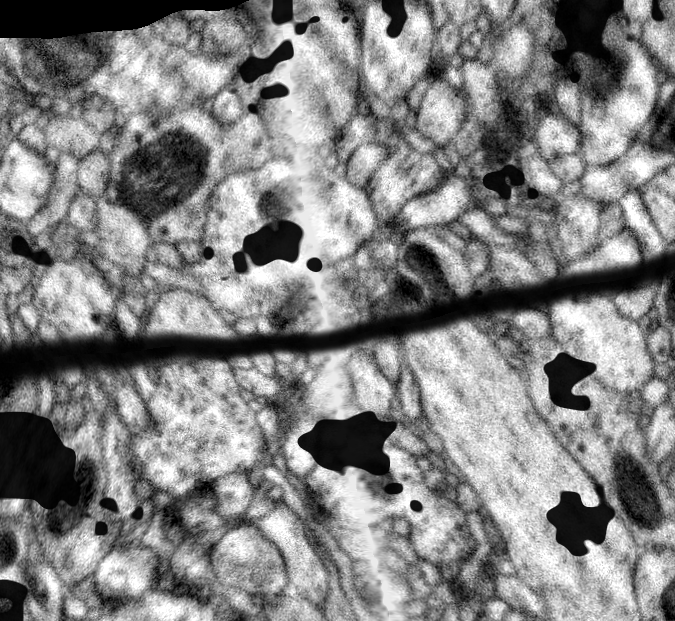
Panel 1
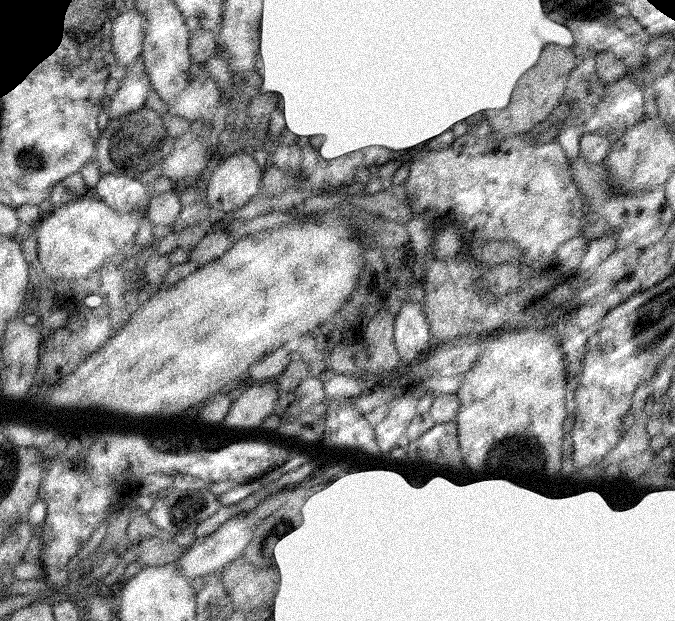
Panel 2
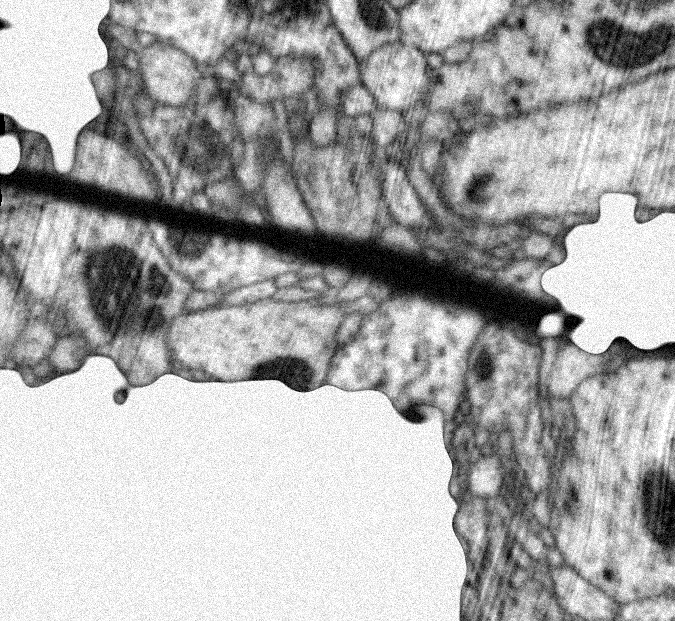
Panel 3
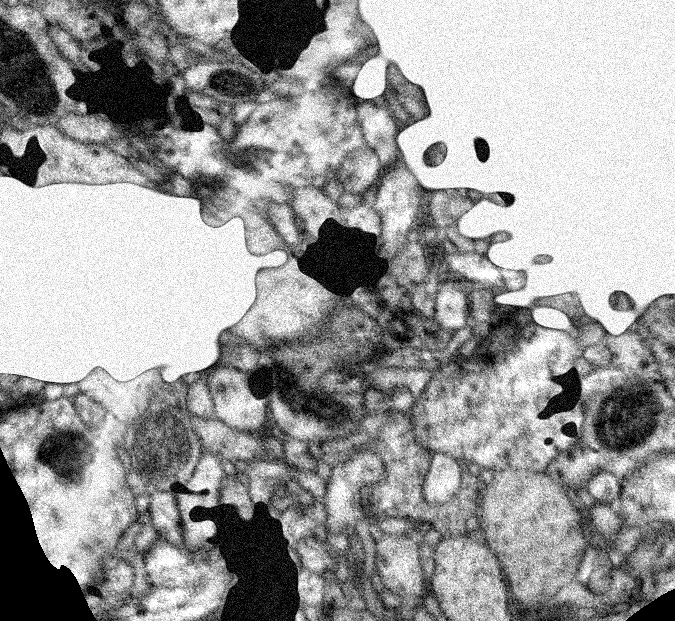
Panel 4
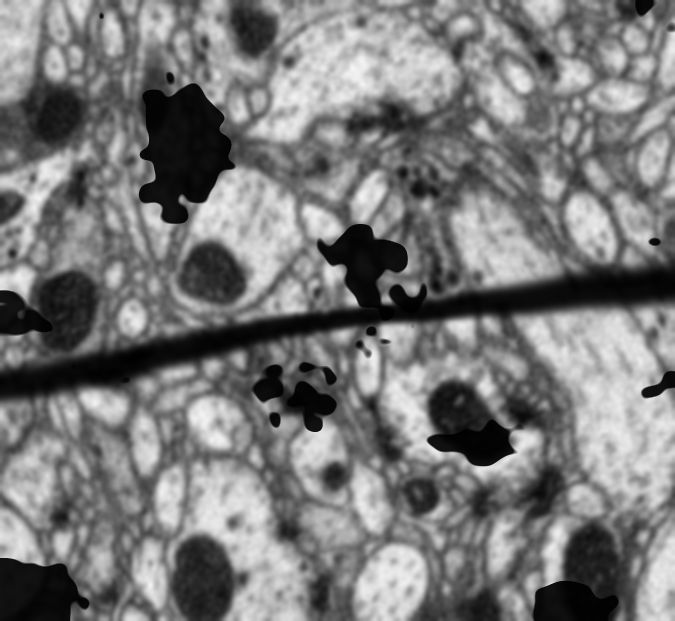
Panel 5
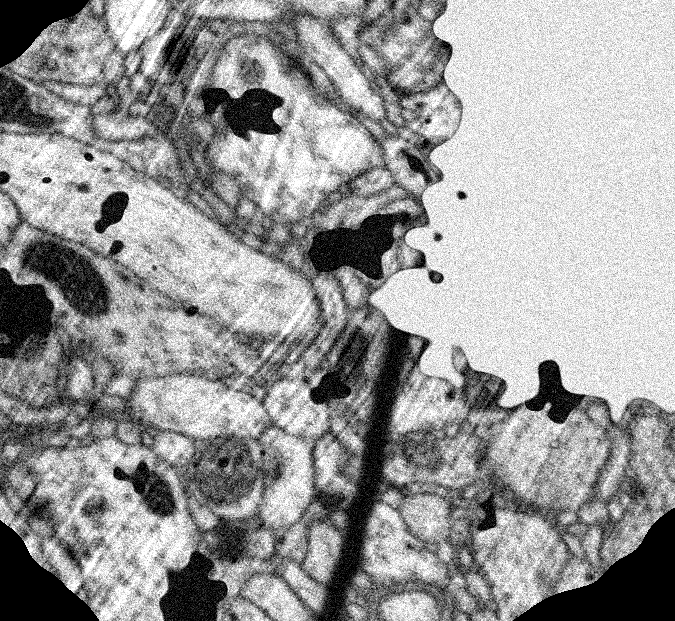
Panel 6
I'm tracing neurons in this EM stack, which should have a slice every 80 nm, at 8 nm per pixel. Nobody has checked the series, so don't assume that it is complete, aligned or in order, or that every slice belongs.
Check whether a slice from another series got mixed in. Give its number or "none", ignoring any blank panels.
none

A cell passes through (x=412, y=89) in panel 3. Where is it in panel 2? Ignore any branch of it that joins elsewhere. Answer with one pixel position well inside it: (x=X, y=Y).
(x=234, y=182)

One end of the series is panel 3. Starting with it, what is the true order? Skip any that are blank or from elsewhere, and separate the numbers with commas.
3, 6, 1, 4, 5, 2

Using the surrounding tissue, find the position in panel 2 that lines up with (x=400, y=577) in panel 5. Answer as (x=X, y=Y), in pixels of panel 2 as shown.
(x=153, y=596)

